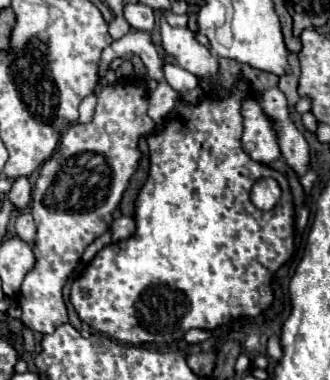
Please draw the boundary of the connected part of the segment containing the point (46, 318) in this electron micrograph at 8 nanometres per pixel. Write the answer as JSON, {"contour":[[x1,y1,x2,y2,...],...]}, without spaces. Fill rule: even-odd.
{"contour":[[118,81,114,85,106,83,98,95,98,105,94,119,86,125,74,123,60,139,56,157,52,155,40,169,36,185,32,189,32,217,36,223,36,237,32,249,36,255,36,265,30,269,22,281,22,289,16,303,22,309,22,323,38,333,52,333,56,327,68,323,68,311,64,303,64,285,78,269,84,249,98,239,112,223,112,213,118,209,120,199,128,187,130,177,140,165,138,141,142,135,152,131,154,121,148,117,148,93,140,87,140,81]]}

